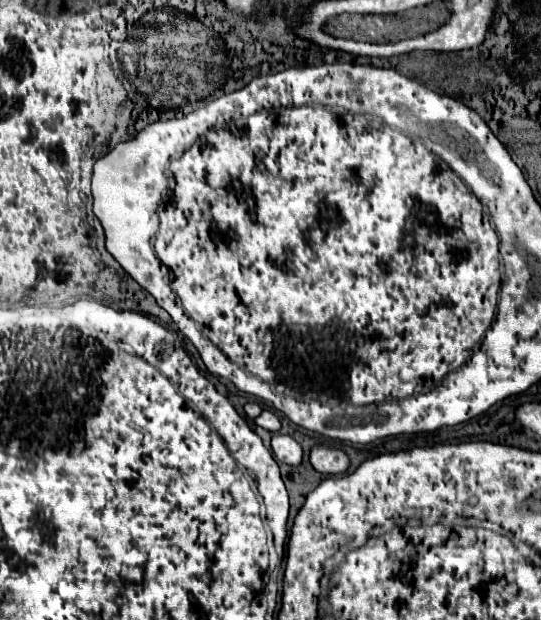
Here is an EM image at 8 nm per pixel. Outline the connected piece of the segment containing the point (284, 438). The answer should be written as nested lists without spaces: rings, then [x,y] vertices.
[[[275,433],[271,437],[271,449],[273,449],[277,461],[281,461],[281,463],[287,463],[287,465],[293,465],[293,467],[301,463],[301,457],[303,457],[301,445],[291,435]]]

